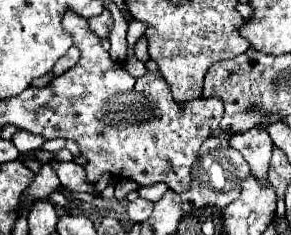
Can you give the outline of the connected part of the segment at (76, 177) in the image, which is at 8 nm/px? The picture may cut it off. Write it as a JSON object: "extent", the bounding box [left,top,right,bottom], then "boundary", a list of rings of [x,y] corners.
{"extent":[51,162,101,196],"boundary":[[[51,162],[51,166],[57,172],[61,184],[65,184],[67,188],[77,190],[77,192],[87,192],[93,196],[101,196],[101,192],[95,190],[95,184],[87,182],[83,166],[79,166],[77,162]]]}

